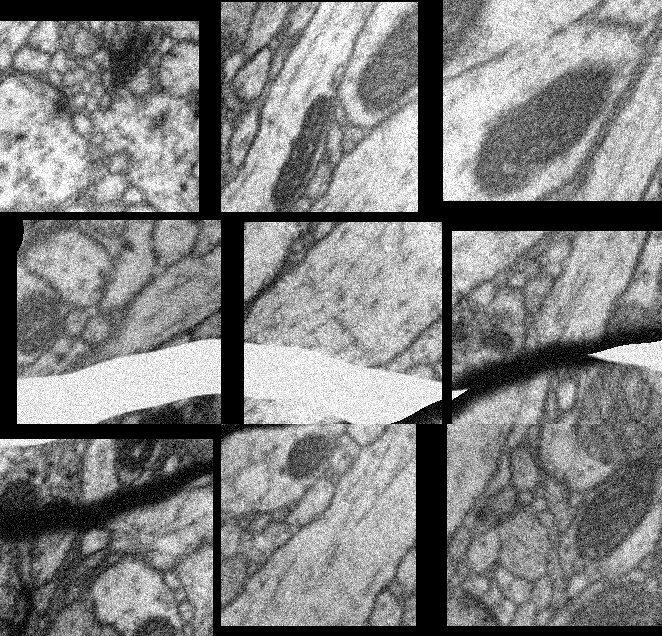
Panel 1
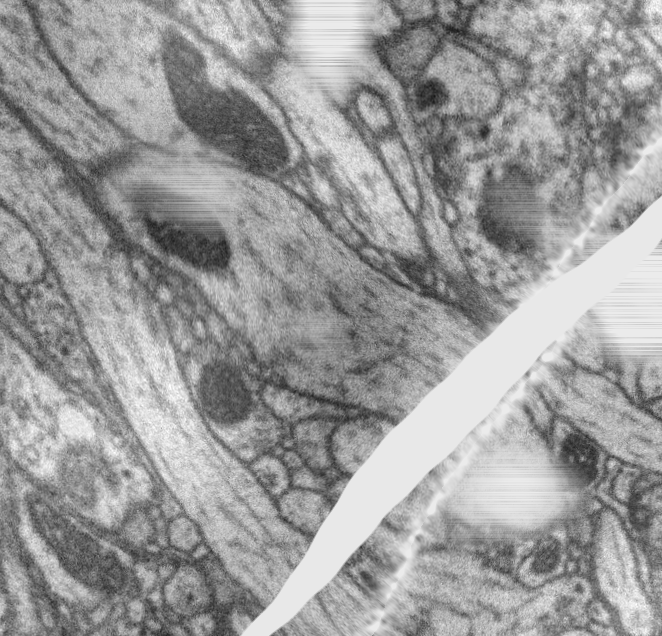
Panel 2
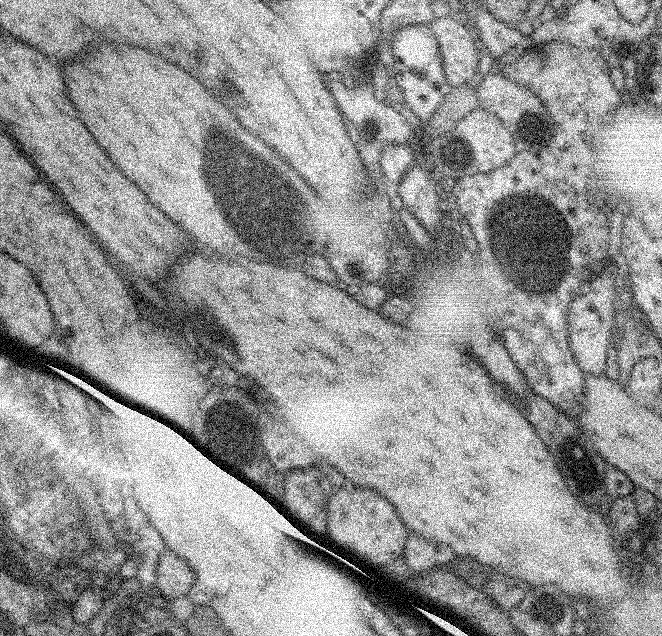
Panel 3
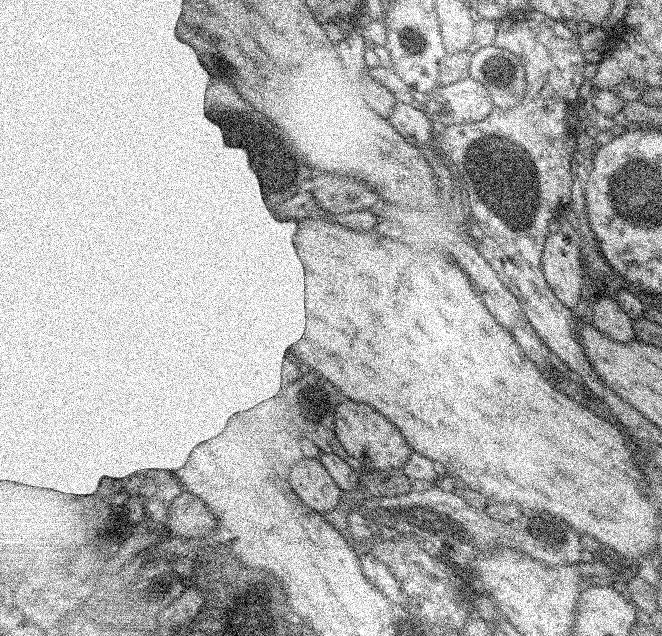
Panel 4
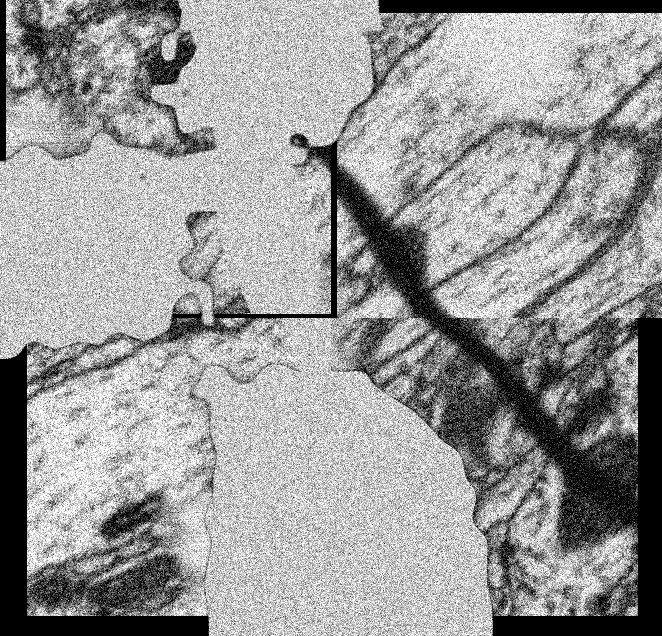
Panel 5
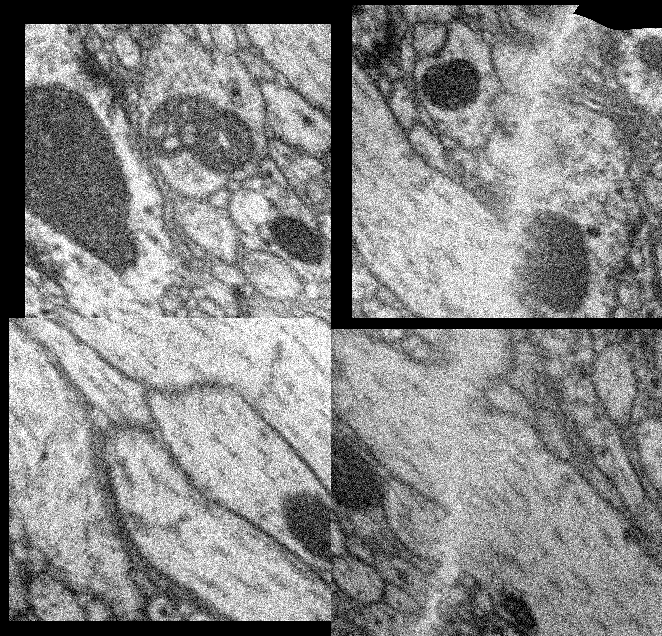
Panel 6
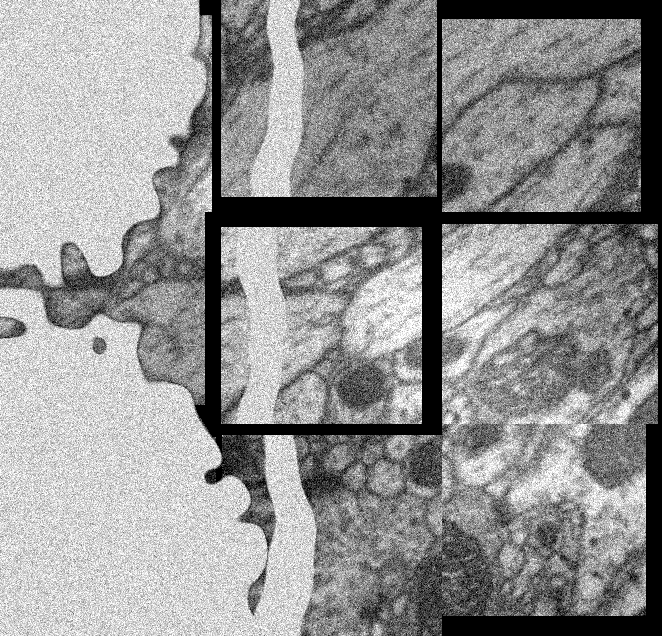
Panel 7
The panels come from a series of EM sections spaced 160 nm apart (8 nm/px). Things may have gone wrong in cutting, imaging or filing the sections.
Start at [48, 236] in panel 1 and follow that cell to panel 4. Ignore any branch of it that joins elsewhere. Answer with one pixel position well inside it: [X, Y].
[610, 319]

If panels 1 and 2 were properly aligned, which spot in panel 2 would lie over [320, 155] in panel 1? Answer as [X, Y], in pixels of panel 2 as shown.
[335, 203]

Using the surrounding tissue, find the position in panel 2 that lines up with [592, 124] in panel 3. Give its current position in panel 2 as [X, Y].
[578, 59]

